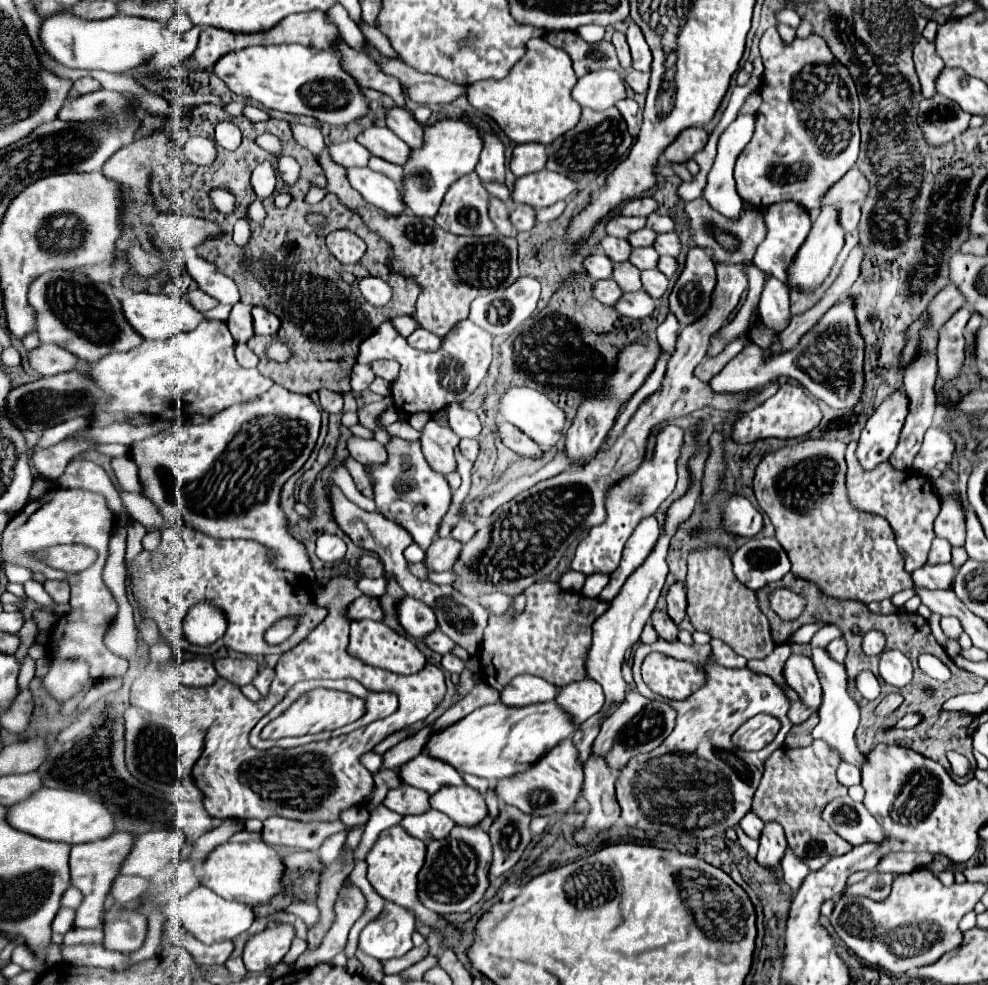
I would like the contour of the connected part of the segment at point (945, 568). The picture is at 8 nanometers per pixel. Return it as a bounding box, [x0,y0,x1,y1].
[912,563,956,589]

